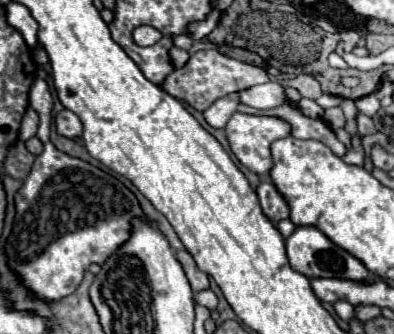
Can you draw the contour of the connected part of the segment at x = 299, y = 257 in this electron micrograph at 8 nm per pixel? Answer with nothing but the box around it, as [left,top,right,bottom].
[285,225,373,281]

